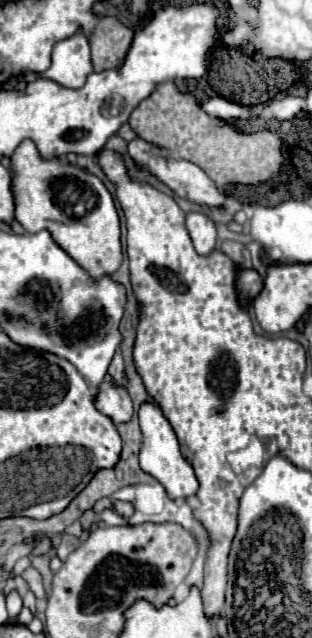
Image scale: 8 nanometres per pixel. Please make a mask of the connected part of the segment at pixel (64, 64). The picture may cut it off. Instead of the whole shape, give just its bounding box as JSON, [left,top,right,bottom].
[38,31,93,89]

